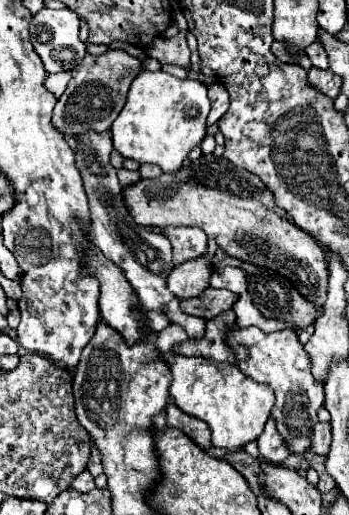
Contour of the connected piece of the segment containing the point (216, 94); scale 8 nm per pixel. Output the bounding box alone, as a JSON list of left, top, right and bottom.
[206,83,228,125]

